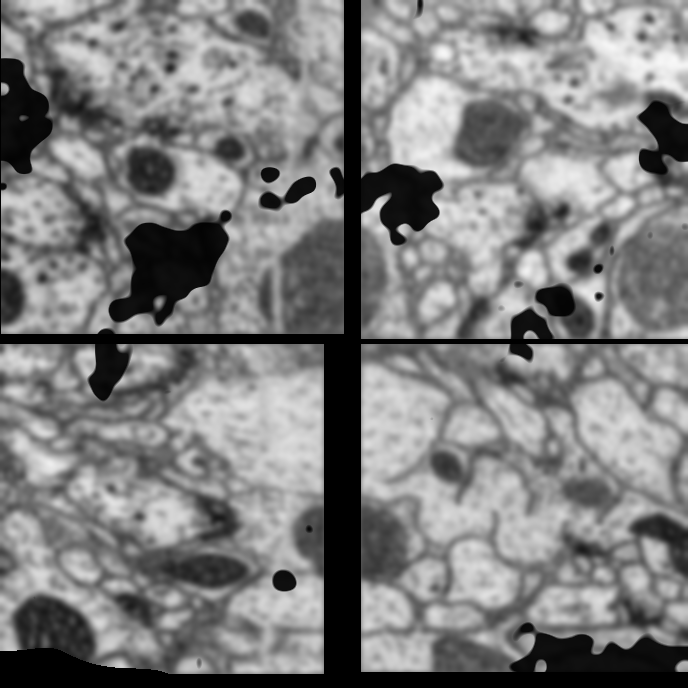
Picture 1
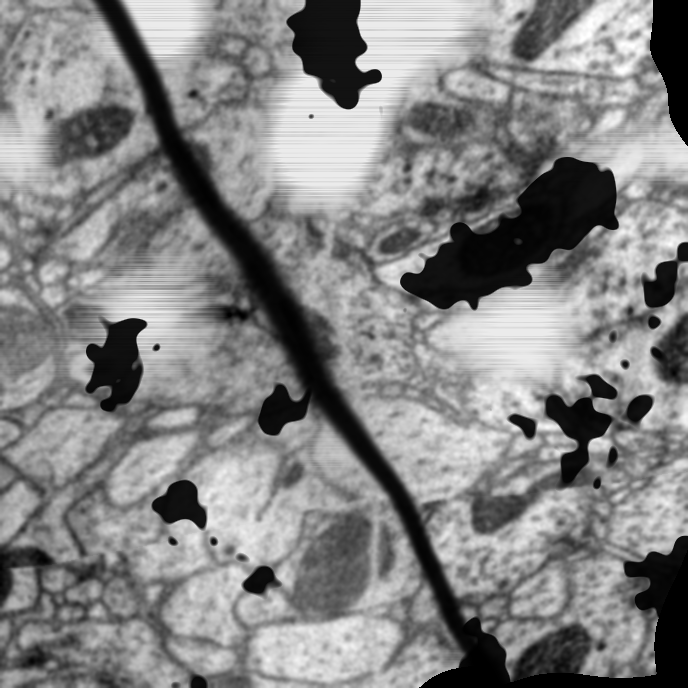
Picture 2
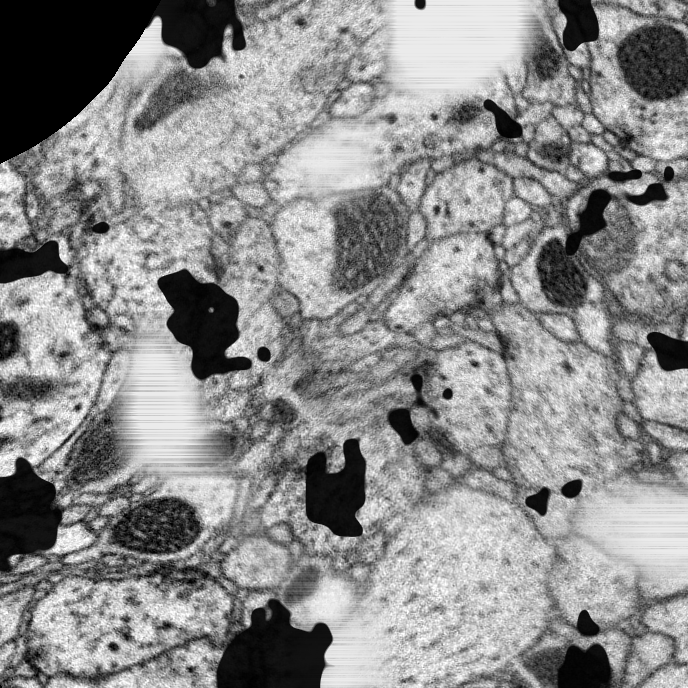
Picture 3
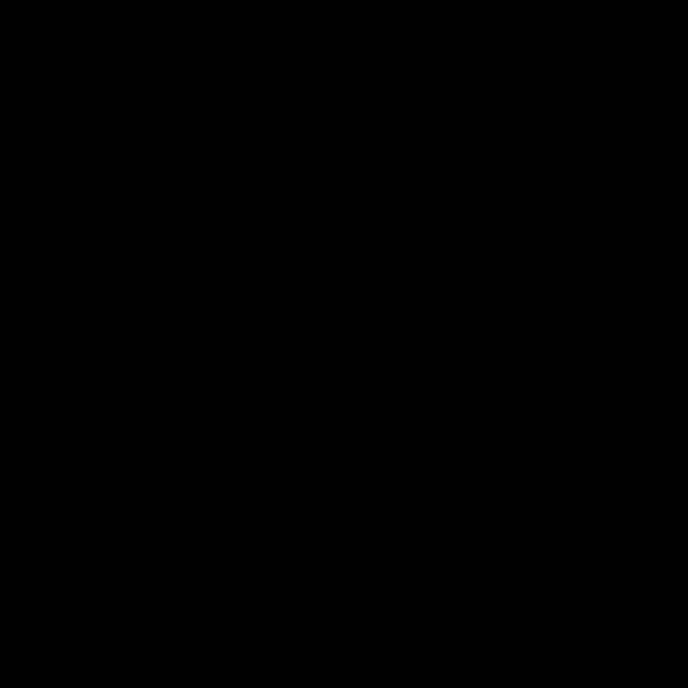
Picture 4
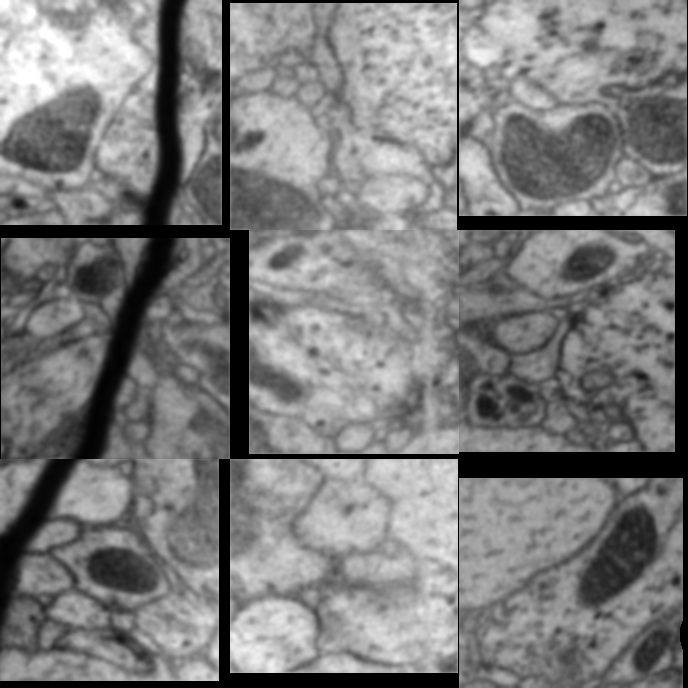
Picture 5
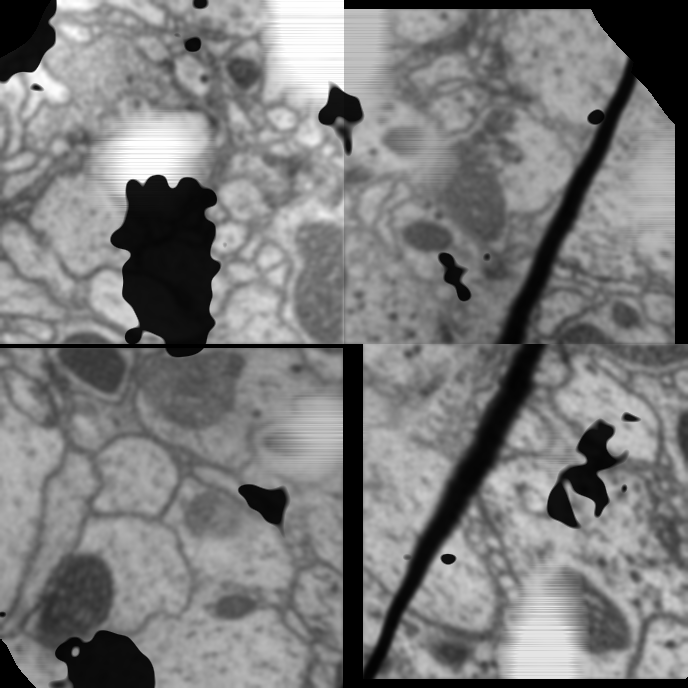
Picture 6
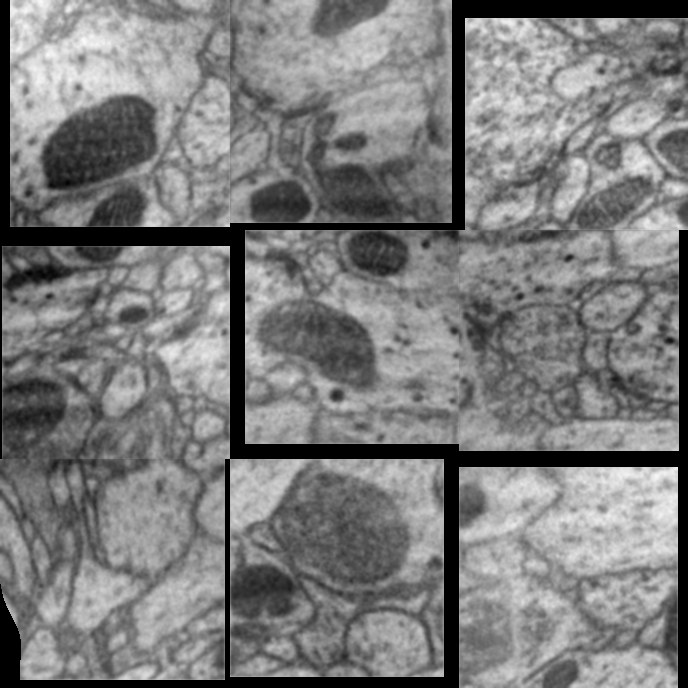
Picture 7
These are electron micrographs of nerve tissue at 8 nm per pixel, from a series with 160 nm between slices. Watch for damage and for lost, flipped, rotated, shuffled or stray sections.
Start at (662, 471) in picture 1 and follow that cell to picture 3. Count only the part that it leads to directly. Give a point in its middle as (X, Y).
(686, 394)

